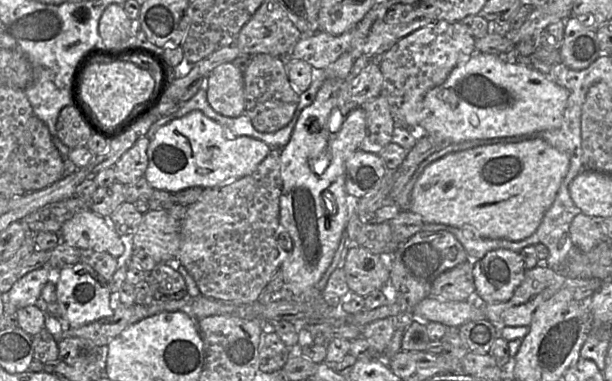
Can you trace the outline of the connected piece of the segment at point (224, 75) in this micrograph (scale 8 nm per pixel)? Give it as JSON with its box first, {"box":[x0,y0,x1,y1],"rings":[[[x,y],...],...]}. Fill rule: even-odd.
{"box":[207,62,245,117],"rings":[[[226,62],[207,76],[207,99],[217,113],[238,117],[245,112],[243,73],[233,62]]]}

